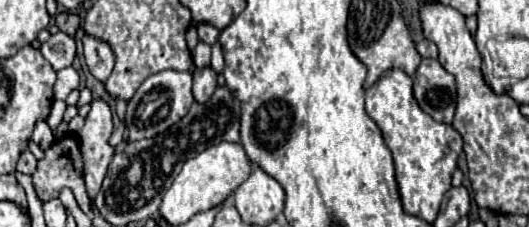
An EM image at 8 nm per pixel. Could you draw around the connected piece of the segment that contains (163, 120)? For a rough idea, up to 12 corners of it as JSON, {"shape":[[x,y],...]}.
{"shape":[[189,71],[145,79],[127,103],[129,141],[159,135],[195,101]]}

